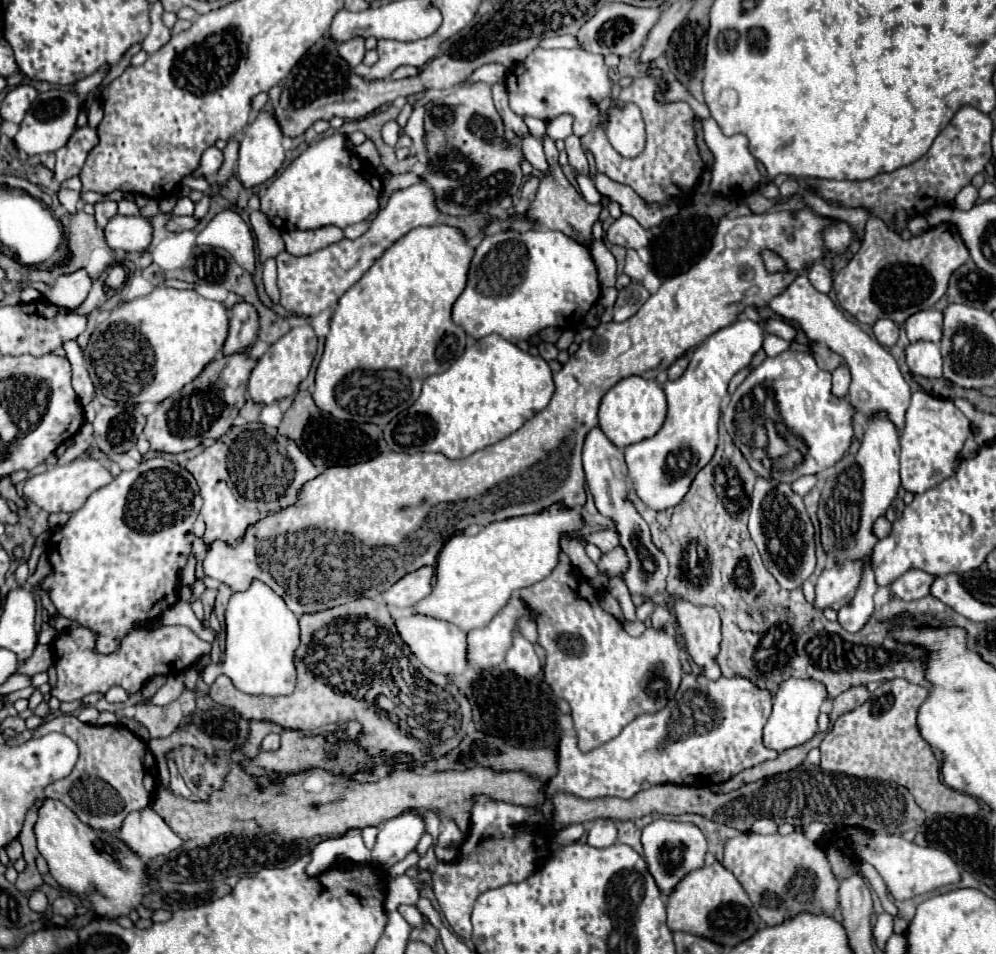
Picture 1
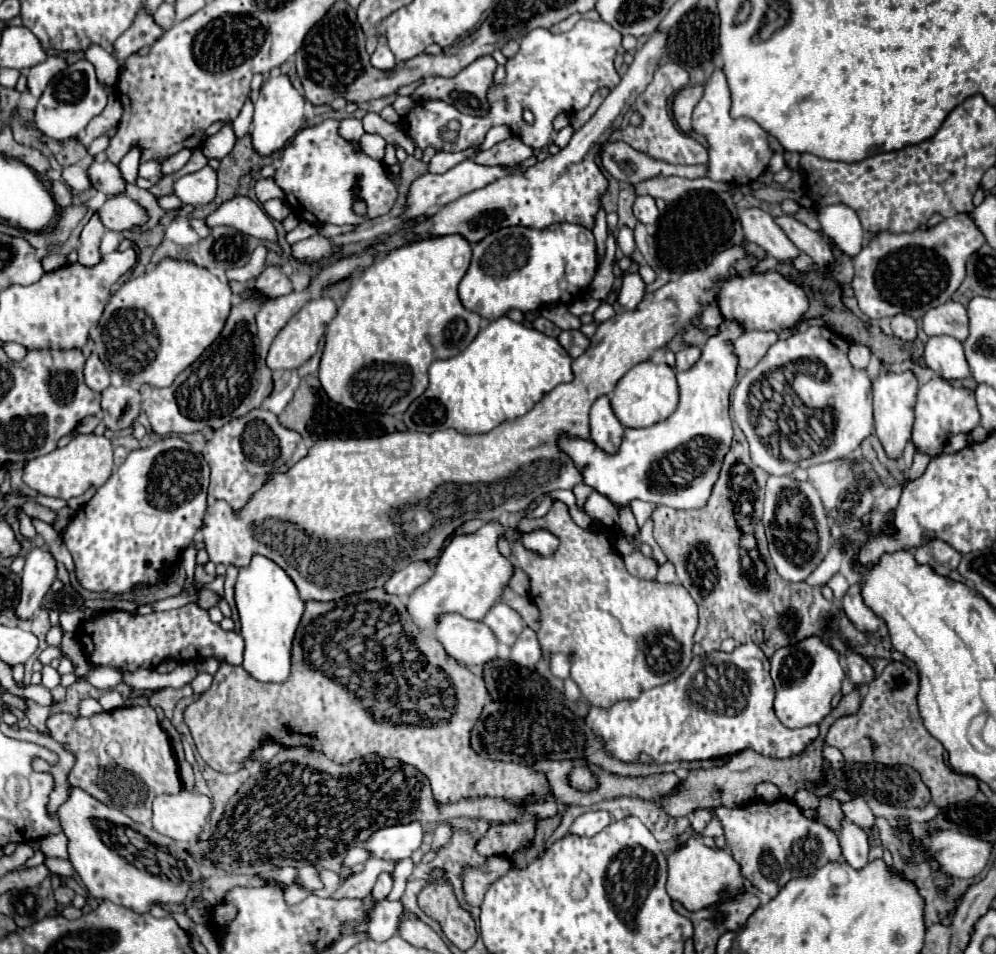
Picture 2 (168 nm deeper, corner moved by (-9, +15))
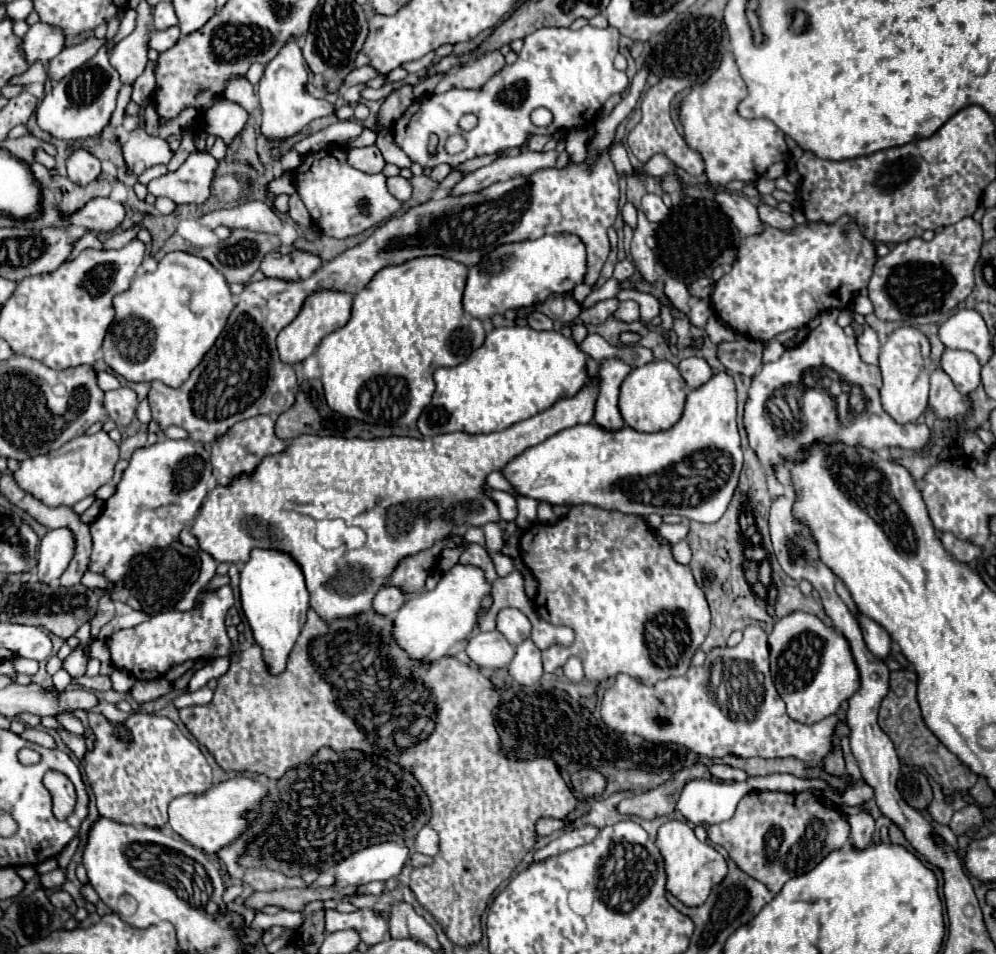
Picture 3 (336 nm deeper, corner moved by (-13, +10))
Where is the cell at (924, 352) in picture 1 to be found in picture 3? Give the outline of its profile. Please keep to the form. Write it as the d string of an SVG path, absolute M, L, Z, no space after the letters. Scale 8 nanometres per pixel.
M946 348L940 358L942 370L952 378L954 386L962 394L970 394L980 384L980 362L968 350Z

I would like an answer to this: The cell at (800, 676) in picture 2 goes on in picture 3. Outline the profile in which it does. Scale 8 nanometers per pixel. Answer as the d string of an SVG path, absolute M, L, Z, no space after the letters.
M794 612L780 618L768 636L768 644L772 680L786 704L786 712L796 722L814 724L836 714L840 704L860 688L858 668L846 638L812 614Z

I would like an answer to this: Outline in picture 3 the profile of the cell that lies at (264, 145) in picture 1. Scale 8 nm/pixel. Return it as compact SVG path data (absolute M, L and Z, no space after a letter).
M292 38L280 52L278 56L266 64L264 76L260 80L260 108L262 108L262 134L268 140L288 140L296 134L302 132L302 128L308 126L308 122L320 118L320 116L328 116L334 114L332 104L328 104L326 100L316 100L306 92L306 62L302 58L300 46L298 42Z

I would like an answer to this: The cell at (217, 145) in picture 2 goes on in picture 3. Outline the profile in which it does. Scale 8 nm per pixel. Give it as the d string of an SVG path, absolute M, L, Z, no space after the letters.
M220 100L208 112L204 112L202 128L206 132L212 132L214 136L222 138L224 144L230 146L232 140L246 126L246 120L248 120L248 114L246 114L246 110L240 104Z

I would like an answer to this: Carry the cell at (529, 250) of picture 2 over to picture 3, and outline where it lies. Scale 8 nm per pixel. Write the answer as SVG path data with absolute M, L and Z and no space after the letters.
M548 234L538 240L502 244L470 266L464 290L464 310L480 320L510 308L536 306L552 294L568 294L586 276L586 246L576 234Z

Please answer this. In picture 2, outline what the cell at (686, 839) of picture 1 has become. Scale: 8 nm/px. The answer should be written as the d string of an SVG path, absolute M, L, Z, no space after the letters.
M696 809L696 811L692 811L688 815L688 819L690 819L690 825L694 829L694 835L700 835L700 831L712 821L712 817L714 817L714 809Z

